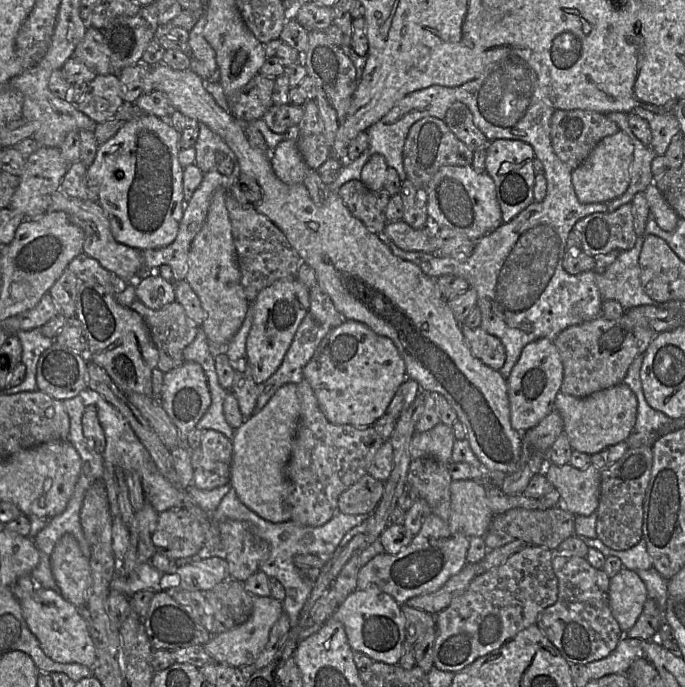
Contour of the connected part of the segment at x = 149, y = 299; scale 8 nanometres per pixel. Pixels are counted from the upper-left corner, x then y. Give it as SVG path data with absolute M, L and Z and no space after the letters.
M143 271L135 281L128 284L134 285L137 299L151 309L161 309L165 305L176 301L174 284L155 272Z

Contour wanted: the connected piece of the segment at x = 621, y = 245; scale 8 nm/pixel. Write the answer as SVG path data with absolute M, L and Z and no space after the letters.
M631 202L613 212L588 215L575 223L573 231L581 240L582 251L592 257L612 250L629 250L638 237Z

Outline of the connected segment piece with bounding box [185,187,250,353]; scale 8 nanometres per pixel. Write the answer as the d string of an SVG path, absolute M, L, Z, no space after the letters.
M218 188L213 192L207 216L201 230L193 239L187 262L187 274L185 280L199 297L202 308L205 311L205 319L199 326L201 328L214 352L224 352L225 347L237 333L245 318L250 302L246 299L241 284L241 273L237 262L237 253L231 233L231 222L225 206L227 190Z

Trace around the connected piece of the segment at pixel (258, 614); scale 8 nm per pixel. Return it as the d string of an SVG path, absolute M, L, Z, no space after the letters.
M252 595L253 610L246 622L226 632L214 634L204 649L217 663L249 670L257 660L269 639L271 628L283 613L283 604L273 597Z

